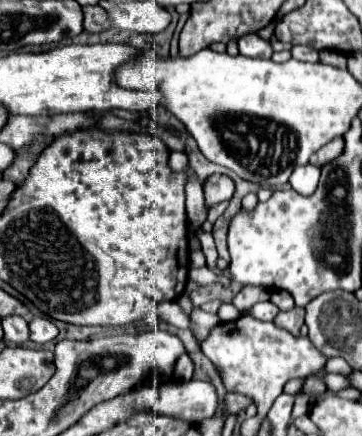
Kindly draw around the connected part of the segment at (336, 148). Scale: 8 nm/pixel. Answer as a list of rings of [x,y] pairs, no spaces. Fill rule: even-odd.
[[[336,137],[334,141],[326,143],[318,153],[314,153],[314,157],[310,157],[310,161],[316,163],[318,167],[322,167],[324,163],[332,161],[334,157],[338,157],[342,153],[342,149],[344,149],[344,139],[342,137]]]

